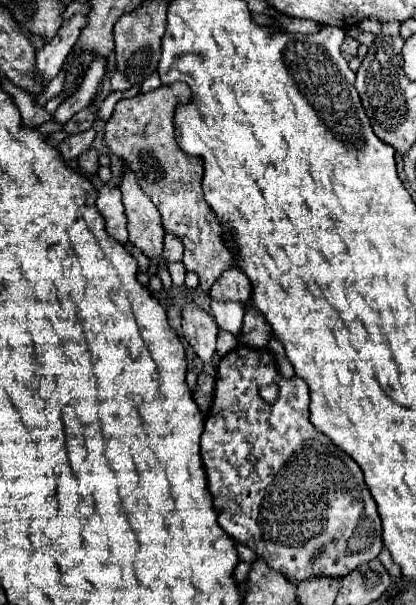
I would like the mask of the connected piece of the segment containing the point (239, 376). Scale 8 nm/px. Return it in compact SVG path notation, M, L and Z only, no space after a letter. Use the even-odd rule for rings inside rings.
M237 345L217 367L215 395L201 435L201 455L209 491L219 509L219 525L239 543L251 547L271 569L301 583L307 577L345 577L361 563L373 561L381 549L381 519L377 505L363 481L359 465L309 421L309 387L293 375L285 379L269 349ZM275 383L279 397L269 405L259 395L261 385Z

